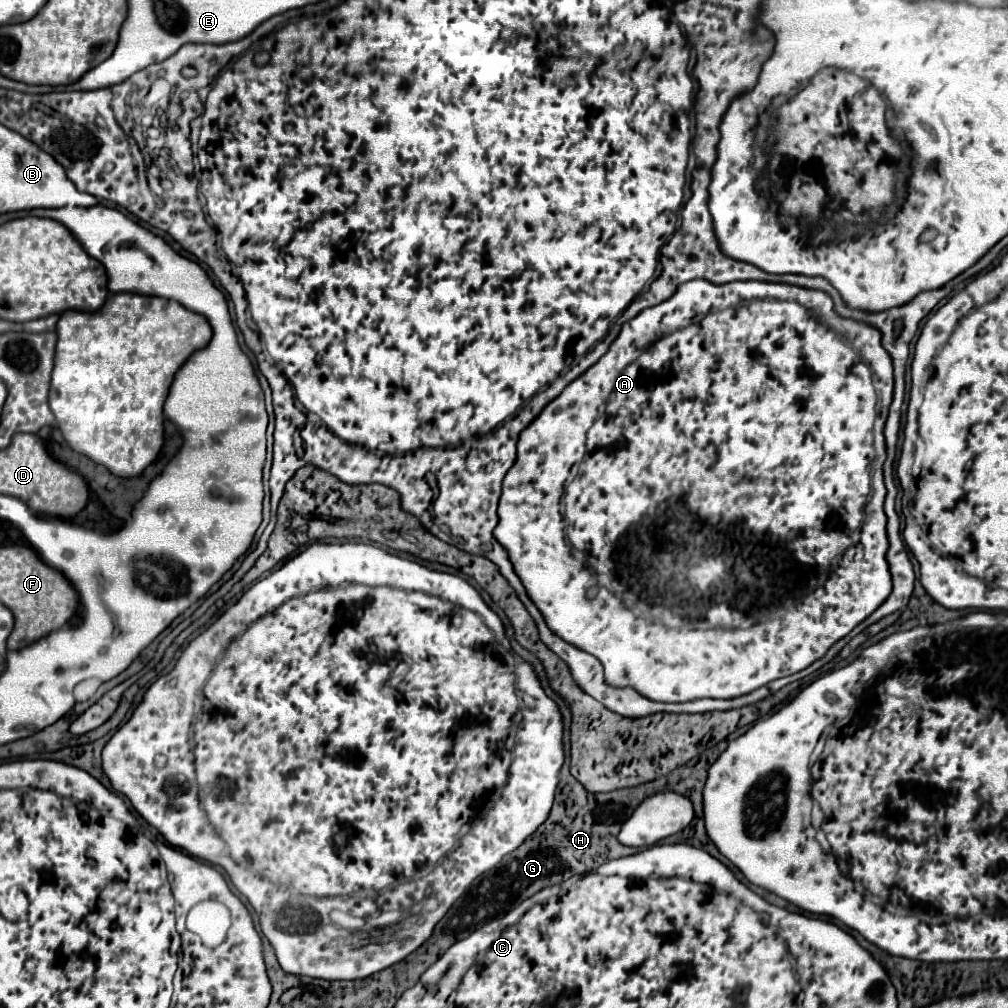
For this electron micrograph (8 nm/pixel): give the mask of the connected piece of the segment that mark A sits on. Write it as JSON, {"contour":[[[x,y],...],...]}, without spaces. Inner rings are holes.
{"contour":[[[694,279],[690,283],[684,283],[670,299],[662,301],[660,305],[648,307],[634,319],[626,321],[622,325],[618,339],[610,345],[608,353],[598,363],[594,363],[590,371],[574,379],[550,405],[542,409],[542,415],[538,415],[538,419],[534,419],[534,423],[530,423],[530,427],[522,431],[518,439],[516,463],[506,473],[502,483],[502,497],[498,505],[500,521],[494,529],[494,537],[510,555],[516,575],[522,579],[526,593],[530,595],[534,605],[542,611],[546,625],[560,639],[566,639],[570,645],[578,647],[580,651],[594,655],[602,663],[604,679],[610,687],[634,687],[640,695],[646,695],[646,699],[654,699],[660,703],[686,703],[686,701],[706,699],[706,697],[734,699],[752,693],[754,689],[774,679],[798,673],[808,665],[812,665],[814,661],[818,661],[820,657],[824,657],[826,651],[836,641],[846,637],[856,625],[860,625],[870,613],[874,613],[892,591],[890,565],[886,563],[888,539],[886,539],[884,497],[887,490],[882,475],[882,465],[887,456],[883,430],[892,403],[892,395],[894,395],[893,364],[890,355],[886,355],[882,347],[882,333],[876,327],[870,327],[868,323],[840,317],[834,311],[832,297],[826,291],[794,287],[788,283],[738,281],[738,283],[716,285],[704,279]],[[858,529],[862,531],[860,543],[852,545],[852,535]],[[571,547],[576,551],[584,551],[588,555],[590,567],[594,569],[596,575],[582,575],[582,569],[586,569],[588,573],[592,571],[580,559],[573,557]],[[834,561],[840,561],[840,567],[832,569],[830,579],[822,587],[818,587],[816,577],[812,581],[812,575],[808,575],[806,567],[802,567],[802,565],[818,565],[818,563],[834,563]],[[598,575],[604,575],[608,579],[608,585],[598,585]],[[720,605],[726,605],[728,609],[740,615],[736,617],[736,621],[730,619],[732,621],[730,625],[716,623],[714,627],[712,623],[708,623],[708,611]]]}

